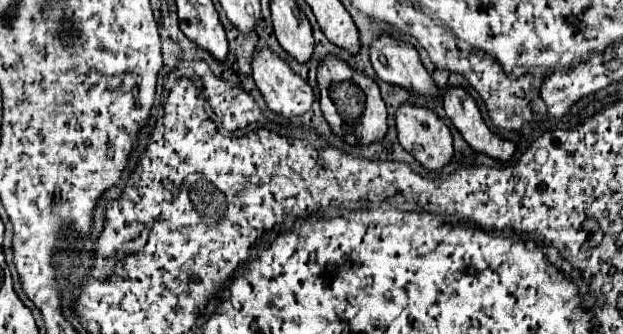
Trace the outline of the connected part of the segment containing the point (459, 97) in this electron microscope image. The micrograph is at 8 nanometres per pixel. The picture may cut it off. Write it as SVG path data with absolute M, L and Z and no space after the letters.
M450 87L446 91L444 111L450 117L450 121L454 123L454 127L462 133L464 141L476 153L484 153L496 161L512 159L516 145L512 141L500 139L486 127L480 111L478 111L478 105L462 87Z

